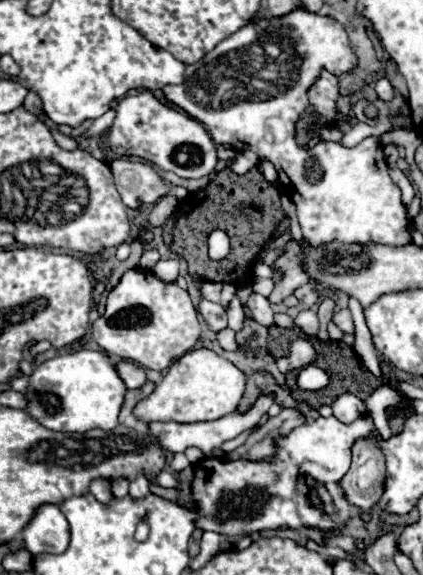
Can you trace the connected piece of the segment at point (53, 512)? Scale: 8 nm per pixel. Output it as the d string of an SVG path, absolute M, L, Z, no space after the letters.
M41 506L33 520L23 528L23 542L33 556L43 552L63 554L69 546L69 522L59 506Z

